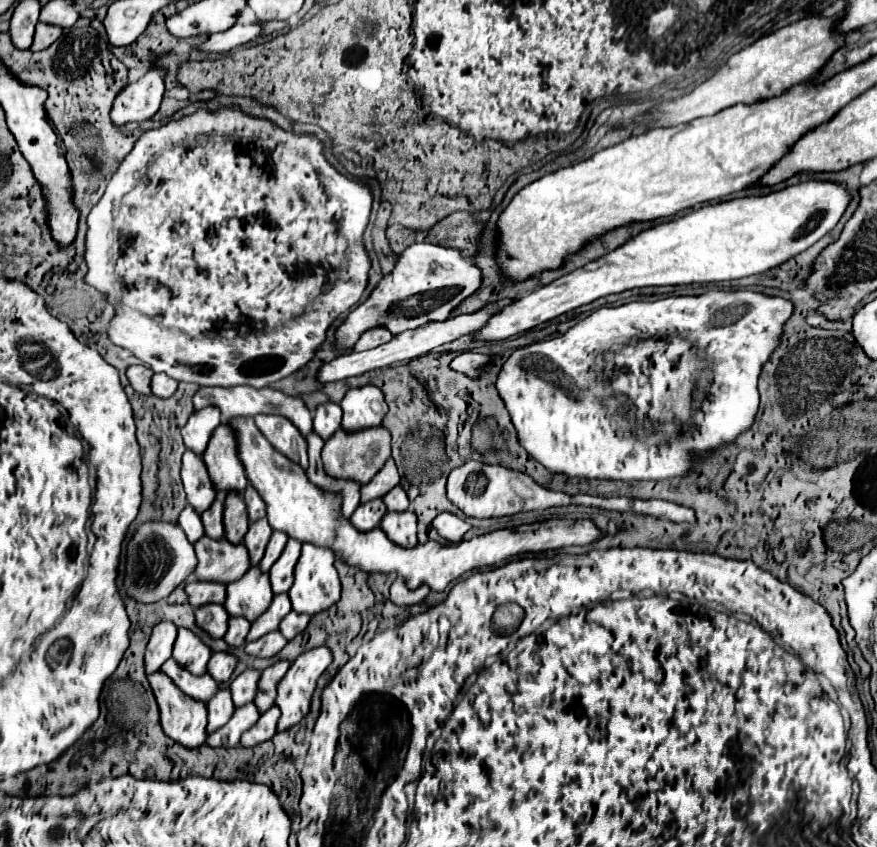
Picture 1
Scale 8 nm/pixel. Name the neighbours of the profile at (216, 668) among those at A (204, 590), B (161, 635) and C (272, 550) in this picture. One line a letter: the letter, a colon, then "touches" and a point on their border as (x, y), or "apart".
A: apart
B: apart
C: apart

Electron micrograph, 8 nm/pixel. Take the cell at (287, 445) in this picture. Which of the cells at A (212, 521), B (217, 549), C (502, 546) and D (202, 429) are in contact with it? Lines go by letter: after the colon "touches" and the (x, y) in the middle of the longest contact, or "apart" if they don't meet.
A: apart
B: apart
C: touches (275, 448)
D: apart

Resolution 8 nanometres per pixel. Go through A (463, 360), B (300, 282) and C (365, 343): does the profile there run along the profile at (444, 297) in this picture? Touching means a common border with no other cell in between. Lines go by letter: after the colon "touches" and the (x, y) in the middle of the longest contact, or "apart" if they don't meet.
A: apart
B: touches (353, 307)
C: touches (372, 328)

